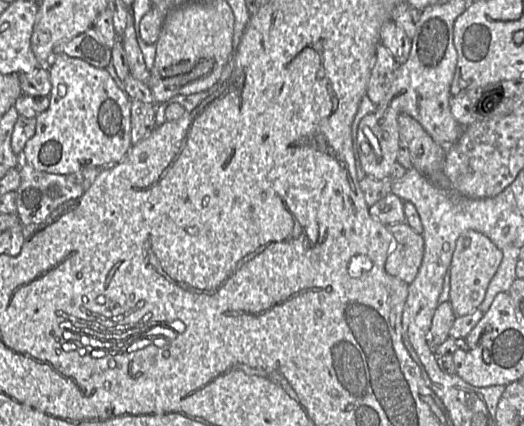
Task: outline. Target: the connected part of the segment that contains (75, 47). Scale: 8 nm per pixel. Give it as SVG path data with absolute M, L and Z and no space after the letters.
M90 28L71 40L56 45L53 56L65 54L81 59L96 68L105 69L111 62L111 52L112 48L108 48L97 31Z

